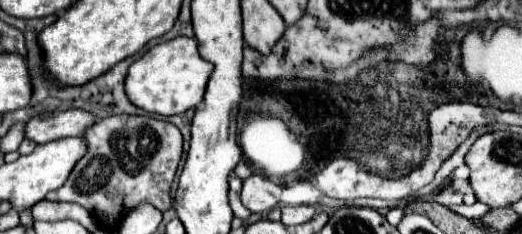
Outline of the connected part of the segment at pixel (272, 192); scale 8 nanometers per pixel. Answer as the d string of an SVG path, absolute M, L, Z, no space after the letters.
M253 174L243 182L241 202L253 214L269 212L271 208L275 208L279 202L279 196L281 196L281 186L269 180L267 176Z

